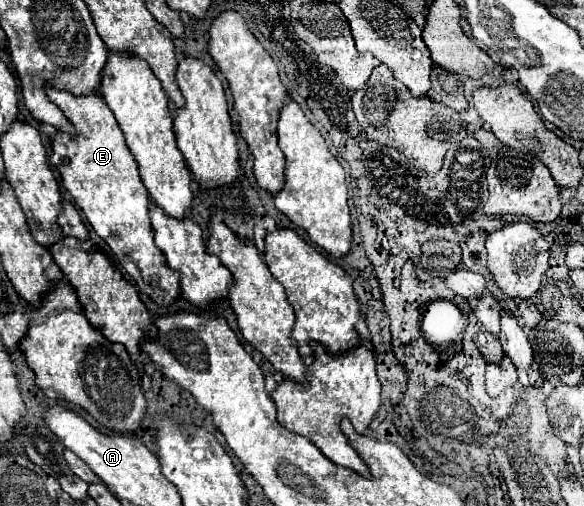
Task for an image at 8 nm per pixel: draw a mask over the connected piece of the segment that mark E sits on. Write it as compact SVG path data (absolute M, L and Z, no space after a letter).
M45 87L45 93L77 129L75 137L65 133L57 133L53 137L51 163L59 171L63 187L71 193L75 205L85 213L93 231L109 245L135 285L159 307L169 307L181 295L179 273L169 269L163 253L153 243L149 219L151 201L143 181L139 179L137 161L131 155L113 113L101 95L75 97L51 87Z

